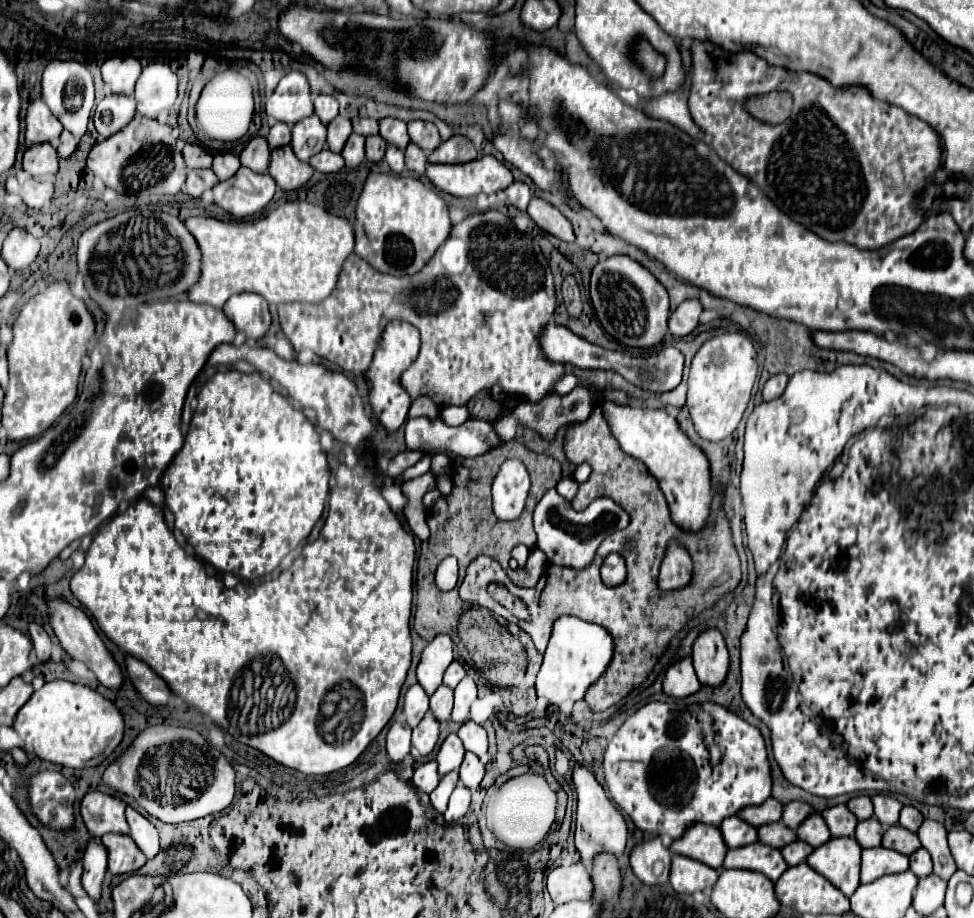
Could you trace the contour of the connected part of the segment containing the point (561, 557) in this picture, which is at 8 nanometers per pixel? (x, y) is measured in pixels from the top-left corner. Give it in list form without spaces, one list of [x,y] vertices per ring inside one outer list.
[[[551,488],[541,498],[541,502],[535,506],[533,524],[535,524],[535,532],[537,532],[537,544],[535,546],[541,552],[545,552],[549,564],[571,566],[571,568],[581,570],[585,566],[591,566],[595,552],[601,546],[603,538],[607,538],[609,534],[613,534],[617,530],[627,528],[629,516],[621,506],[617,506],[607,496],[595,498],[595,502],[591,502],[585,510],[577,512],[571,508],[571,504],[565,498],[561,498],[555,492],[555,488]]]

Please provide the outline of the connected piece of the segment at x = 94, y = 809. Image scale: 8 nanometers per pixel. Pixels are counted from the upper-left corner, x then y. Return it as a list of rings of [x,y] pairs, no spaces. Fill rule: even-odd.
[[[89,790],[81,800],[81,816],[87,830],[97,838],[107,832],[129,834],[125,820],[125,802],[111,794]]]

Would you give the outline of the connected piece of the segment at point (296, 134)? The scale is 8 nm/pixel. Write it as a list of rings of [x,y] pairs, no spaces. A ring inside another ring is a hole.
[[[315,114],[297,122],[293,126],[293,140],[291,140],[297,158],[307,162],[313,154],[317,154],[325,146],[325,136],[327,126],[323,126]]]

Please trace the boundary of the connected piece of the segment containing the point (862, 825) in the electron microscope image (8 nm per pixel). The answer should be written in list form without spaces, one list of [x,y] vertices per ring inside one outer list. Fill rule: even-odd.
[[[869,818],[869,820],[861,820],[857,824],[855,830],[855,840],[859,842],[861,848],[873,848],[881,844],[881,836],[883,836],[883,826],[877,822],[877,818]]]

